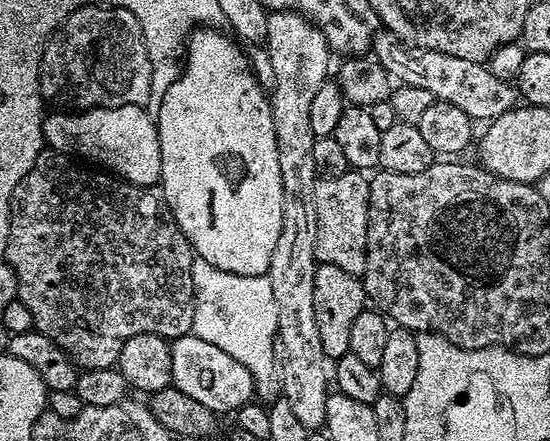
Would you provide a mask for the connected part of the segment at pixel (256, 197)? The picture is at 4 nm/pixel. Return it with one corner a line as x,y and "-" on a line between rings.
212,26
193,31
180,76
166,90
160,111
155,113
162,150
160,184
182,234
199,259
230,274
263,276
274,246
278,246
278,234
282,234
282,170
278,167
272,101
253,73
249,53
227,31
220,31
224,30

